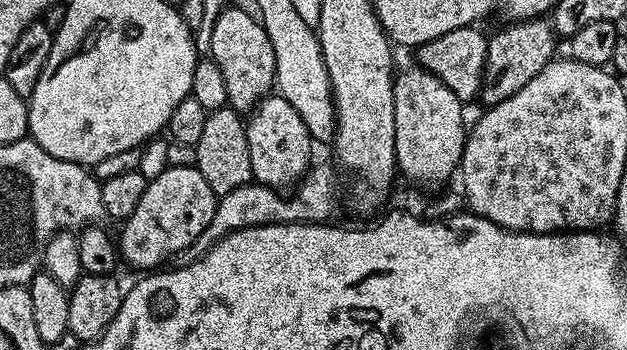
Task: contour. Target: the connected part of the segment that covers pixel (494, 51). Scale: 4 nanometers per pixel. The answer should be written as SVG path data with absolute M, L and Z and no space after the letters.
M544 18L532 20L518 20L508 22L505 28L488 36L486 50L486 66L484 67L484 81L480 87L479 103L491 106L498 102L506 102L510 94L518 94L542 66L546 66L557 55L556 43L558 37L549 21Z

